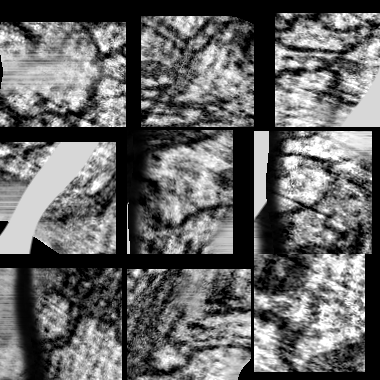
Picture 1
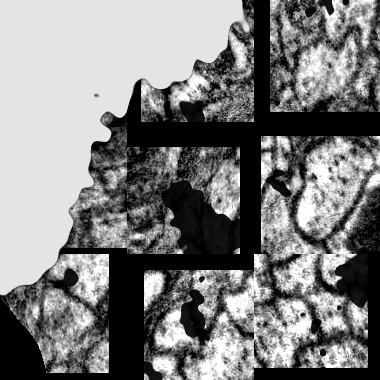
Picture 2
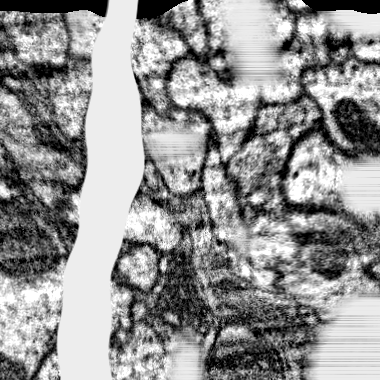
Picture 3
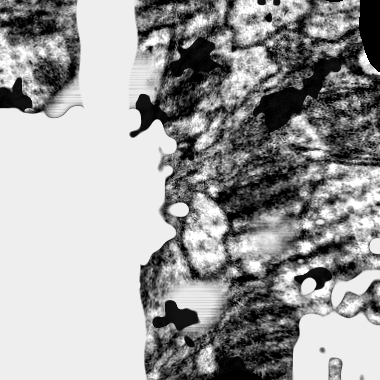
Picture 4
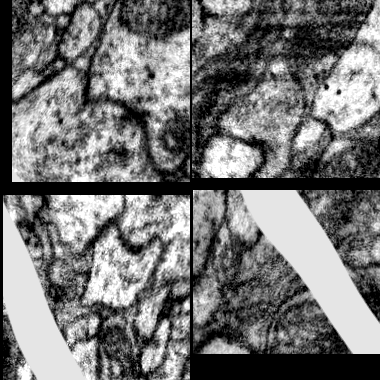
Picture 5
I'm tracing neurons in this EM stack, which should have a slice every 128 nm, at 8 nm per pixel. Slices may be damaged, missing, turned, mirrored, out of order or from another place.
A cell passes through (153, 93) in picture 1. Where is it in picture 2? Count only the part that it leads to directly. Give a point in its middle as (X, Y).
(276, 237)

